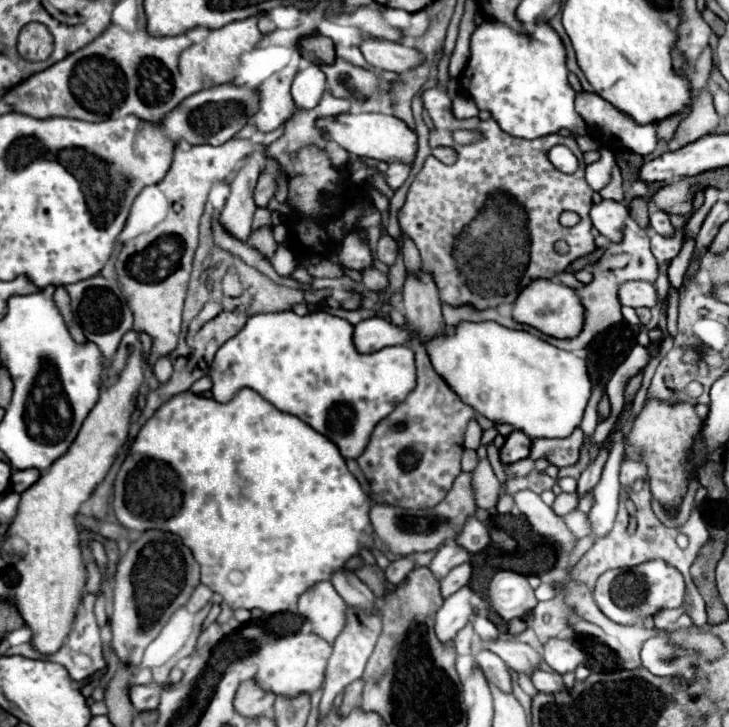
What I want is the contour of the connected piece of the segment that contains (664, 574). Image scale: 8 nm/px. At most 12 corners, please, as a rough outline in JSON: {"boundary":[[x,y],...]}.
{"boundary":[[662,560],[604,572],[592,596],[610,620],[638,624],[678,608],[684,578]]}

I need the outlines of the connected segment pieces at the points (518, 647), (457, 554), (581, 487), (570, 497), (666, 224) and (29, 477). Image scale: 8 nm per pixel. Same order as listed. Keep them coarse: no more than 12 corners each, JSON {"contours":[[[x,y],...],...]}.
{"contours":[[[480,640],[516,672],[532,674],[540,654],[518,640]],[[450,542],[438,548],[430,570],[440,580],[468,562],[468,552]],[[600,448],[598,458],[588,464],[578,480],[578,498],[596,486],[608,450]],[[576,494],[556,496],[552,510],[558,516],[566,516],[576,510]],[[666,212],[650,214],[650,226],[660,236],[672,236],[674,228]],[[20,470],[10,476],[8,494],[22,494],[38,480],[38,470]]]}

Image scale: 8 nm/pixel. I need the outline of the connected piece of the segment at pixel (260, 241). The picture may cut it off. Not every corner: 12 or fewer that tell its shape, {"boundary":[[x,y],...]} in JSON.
{"boundary":[[248,238],[248,244],[264,256],[276,252],[274,238]]}

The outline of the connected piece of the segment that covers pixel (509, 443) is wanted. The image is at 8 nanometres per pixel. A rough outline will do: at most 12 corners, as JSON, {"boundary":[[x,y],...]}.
{"boundary":[[518,430],[506,436],[500,462],[514,464],[530,454],[530,438]]}

